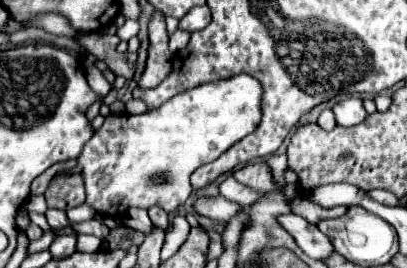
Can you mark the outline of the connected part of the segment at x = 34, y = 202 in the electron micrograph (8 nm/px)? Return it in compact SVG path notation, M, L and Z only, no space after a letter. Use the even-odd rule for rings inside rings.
M31 195L29 196L27 202L24 204L25 208L27 206L28 211L34 211L40 214L45 214L48 209L47 202L44 195ZM45 205L47 208L42 208Z

